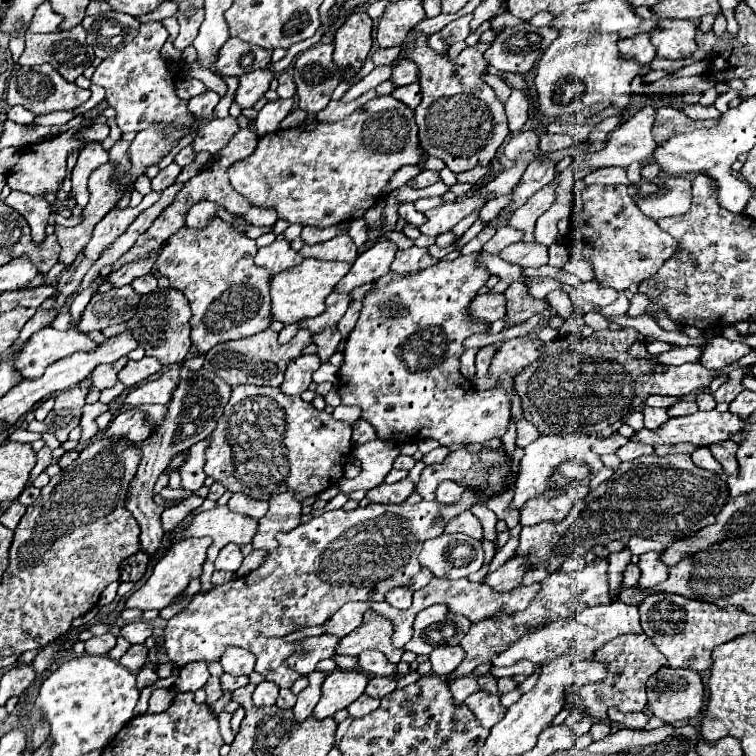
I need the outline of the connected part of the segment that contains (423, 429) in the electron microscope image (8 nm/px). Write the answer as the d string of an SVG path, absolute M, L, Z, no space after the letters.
M476 254L458 256L450 262L440 260L432 268L408 276L388 272L386 280L390 282L386 286L376 286L366 294L360 318L346 340L338 392L342 404L362 408L362 418L374 426L378 440L404 444L418 442L420 438L434 438L442 446L462 446L502 438L506 432L512 408L508 394L500 388L480 392L458 370L464 352L462 342L468 336L488 332L490 328L488 322L476 322L468 314L470 302L490 278L488 270L476 270L476 266L472 266L472 258L476 258Z

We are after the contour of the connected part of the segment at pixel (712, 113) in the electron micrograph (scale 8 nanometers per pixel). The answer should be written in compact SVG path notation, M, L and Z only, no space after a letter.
M696 104L696 106L684 106L684 112L686 112L686 116L688 118L692 118L692 120L708 120L708 118L720 118L722 114L716 110L715 106L710 106L710 108L704 108L704 106L700 106L700 104Z

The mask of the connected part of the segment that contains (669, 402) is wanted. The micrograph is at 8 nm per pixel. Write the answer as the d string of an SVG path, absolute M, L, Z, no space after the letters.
M652 396L646 400L646 406L658 406L658 408L670 408L678 402L678 398L670 398L670 396Z

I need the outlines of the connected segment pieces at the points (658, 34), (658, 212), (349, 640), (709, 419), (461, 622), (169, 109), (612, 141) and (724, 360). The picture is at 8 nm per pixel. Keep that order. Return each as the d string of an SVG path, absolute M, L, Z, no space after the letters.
M658 20L658 28L650 32L652 44L662 58L688 58L696 50L696 24L692 20Z
M662 176L658 182L640 180L628 186L636 206L652 220L684 214L690 206L692 180L682 176Z
M366 610L364 612L364 620L362 624L350 632L348 636L344 636L340 640L340 646L336 648L336 654L346 654L346 656L358 656L362 650L382 650L388 658L388 662L398 664L404 650L402 648L394 648L392 644L392 634L394 634L394 626L388 618Z
M696 412L682 418L670 418L660 430L640 430L630 440L642 442L642 444L680 444L690 442L696 448L718 444L730 440L734 434L738 434L744 428L744 420L736 418L732 412Z
M434 604L416 614L414 634L404 650L414 654L430 654L442 644L460 644L464 634L470 630L468 618L452 614L444 604Z
M147 22L140 26L138 35L132 42L122 46L109 58L104 59L96 68L92 82L104 88L108 94L110 106L116 110L116 124L122 132L140 132L146 130L152 124L158 126L170 126L174 124L176 128L188 128L192 124L192 114L188 112L188 102L176 96L176 76L174 68L160 56L160 50L168 38L168 30L162 26L162 22Z
M646 106L638 110L632 118L624 120L616 130L610 132L608 142L592 152L584 162L592 168L604 166L630 166L632 162L646 162L654 152L656 144L652 142L652 122L656 110Z
M716 336L712 342L708 342L704 348L704 358L702 364L708 370L722 370L728 364L738 362L742 356L752 352L752 348L744 342L732 342L724 336Z

